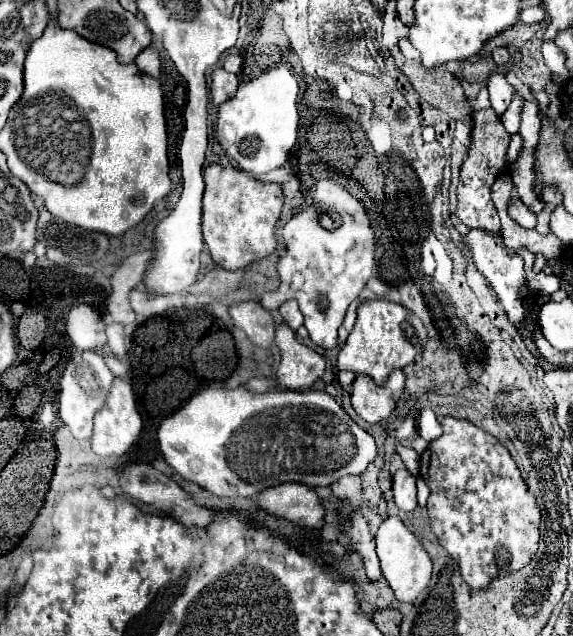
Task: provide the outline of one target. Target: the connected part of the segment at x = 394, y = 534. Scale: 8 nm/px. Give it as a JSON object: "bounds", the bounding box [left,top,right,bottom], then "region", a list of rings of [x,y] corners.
{"bounds":[375,517,431,601],"region":[[[387,517],[381,523],[375,541],[377,541],[377,557],[381,561],[381,571],[389,587],[393,589],[395,597],[399,601],[413,601],[429,585],[431,579],[431,559],[427,551],[421,547],[417,537],[403,525],[399,517]]]}

